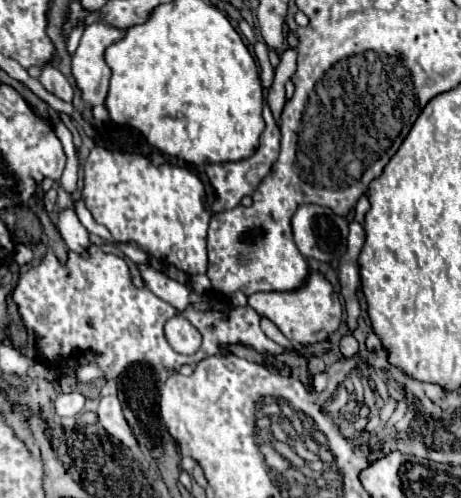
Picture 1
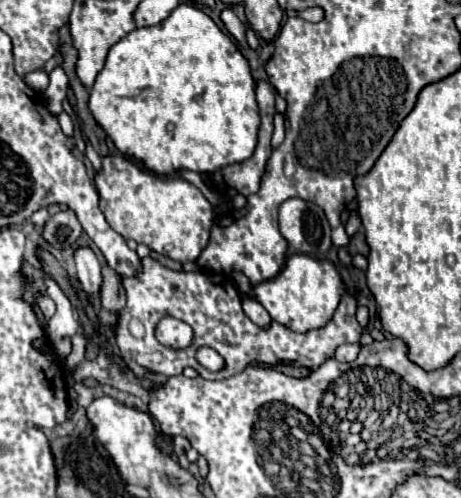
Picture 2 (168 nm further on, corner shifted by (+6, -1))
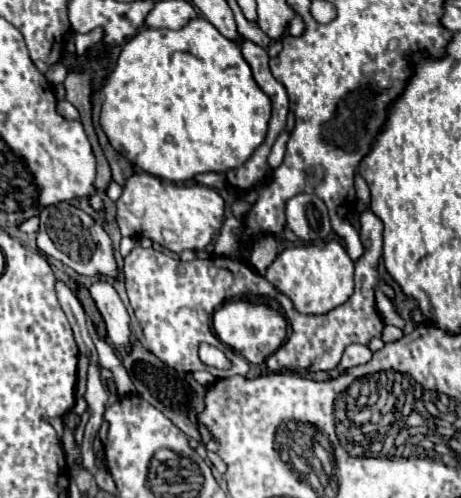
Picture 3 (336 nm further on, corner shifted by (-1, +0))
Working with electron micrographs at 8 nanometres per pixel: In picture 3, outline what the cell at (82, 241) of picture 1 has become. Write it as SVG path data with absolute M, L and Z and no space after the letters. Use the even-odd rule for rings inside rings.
M100 279L96 283L90 285L90 295L106 323L106 331L108 331L108 339L114 343L114 347L120 353L126 353L130 349L130 319L128 319L128 311L122 303L122 299L118 297L116 289Z

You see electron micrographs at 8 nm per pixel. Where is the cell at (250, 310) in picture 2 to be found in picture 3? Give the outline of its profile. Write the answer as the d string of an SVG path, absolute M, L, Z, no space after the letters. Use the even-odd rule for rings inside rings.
M260 235L254 241L254 249L252 249L252 255L250 255L248 263L256 273L260 273L264 277L268 267L276 261L276 257L278 257L276 239L272 235Z

